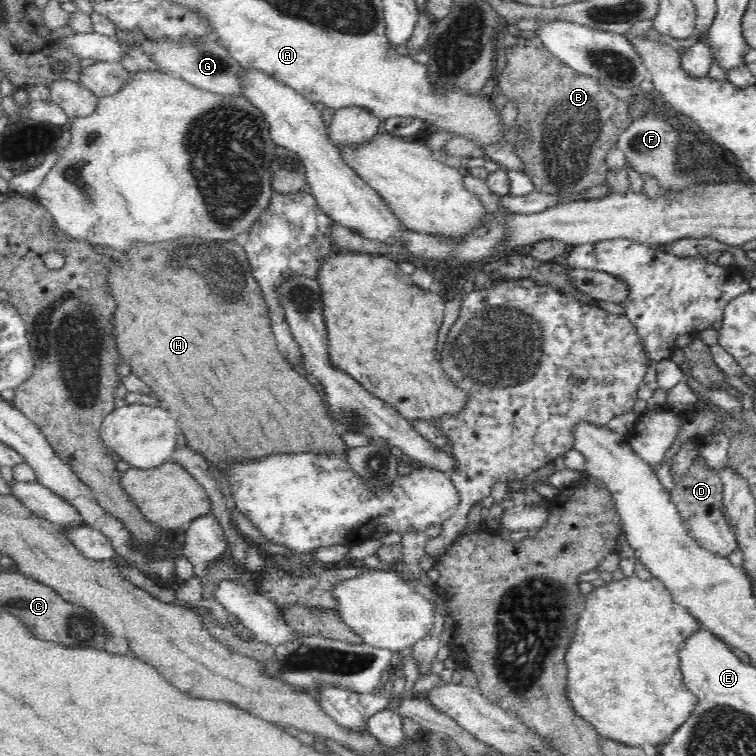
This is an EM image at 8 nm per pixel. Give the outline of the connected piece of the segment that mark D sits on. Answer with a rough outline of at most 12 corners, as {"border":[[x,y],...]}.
{"border":[[694,460],[671,501],[697,545],[722,557],[738,541],[720,474]]}

